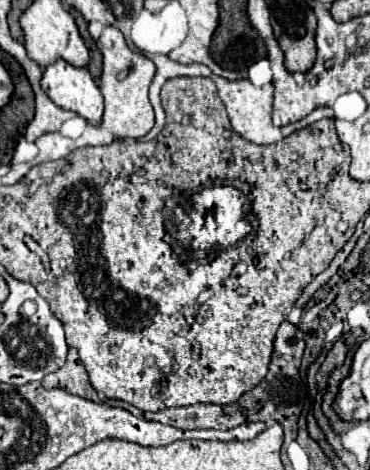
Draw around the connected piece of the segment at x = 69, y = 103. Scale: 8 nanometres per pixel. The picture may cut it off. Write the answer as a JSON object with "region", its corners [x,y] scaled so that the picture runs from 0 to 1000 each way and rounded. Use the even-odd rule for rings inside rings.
{"region":[[[154,128],[122,145],[111,183],[159,230],[208,238],[241,264],[268,268],[278,204],[235,145],[203,145],[176,128]]]}

